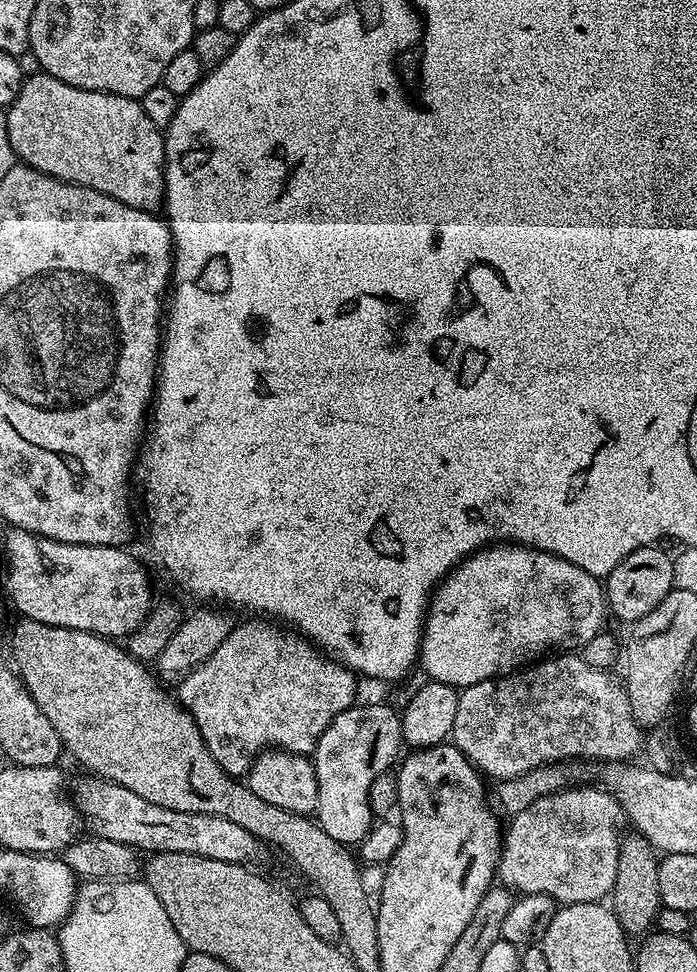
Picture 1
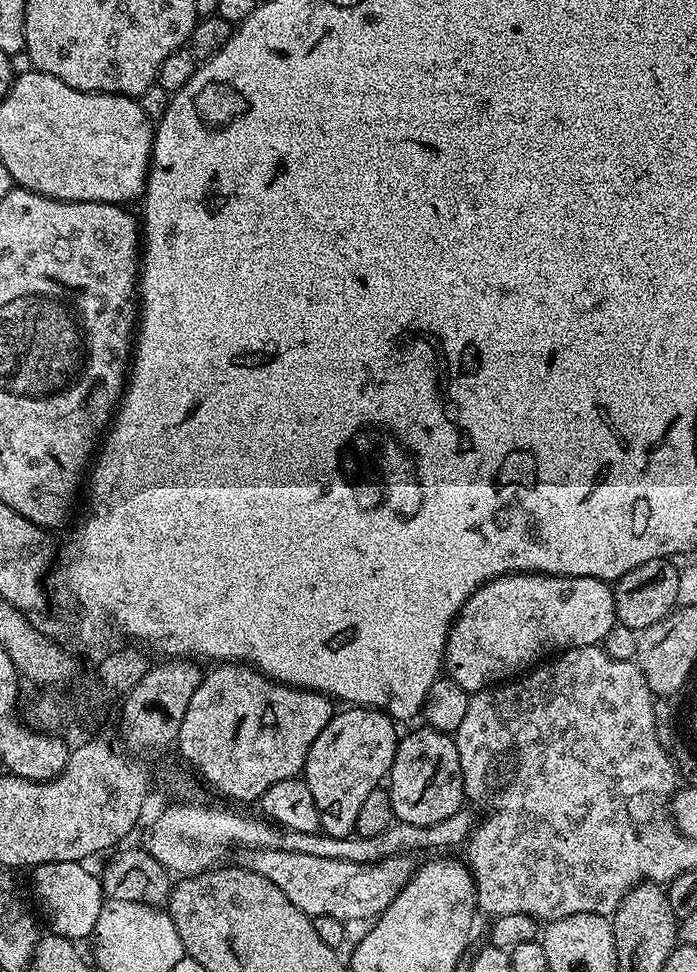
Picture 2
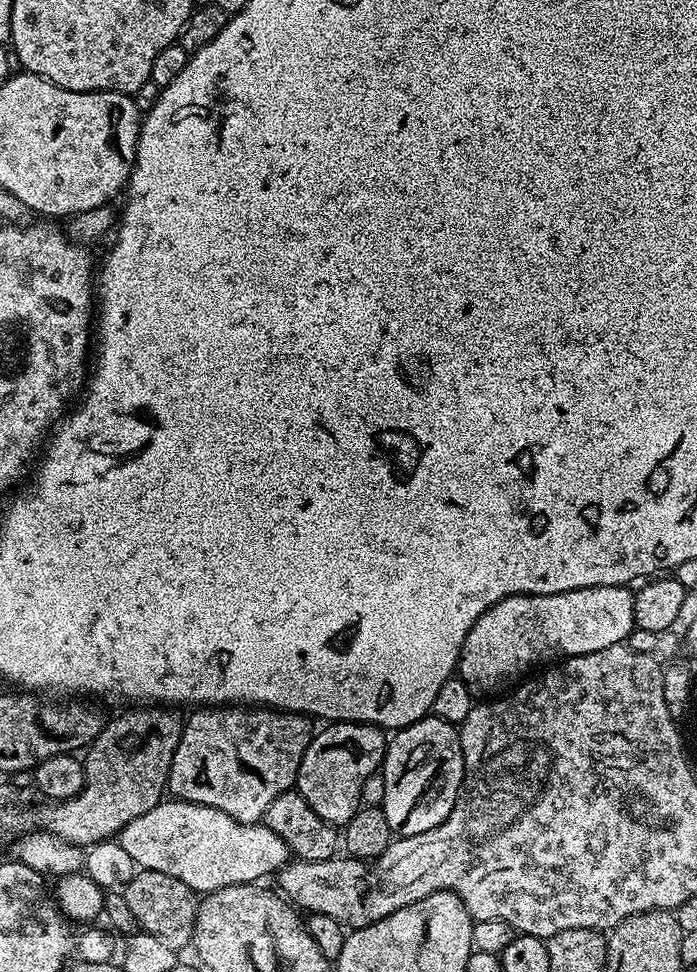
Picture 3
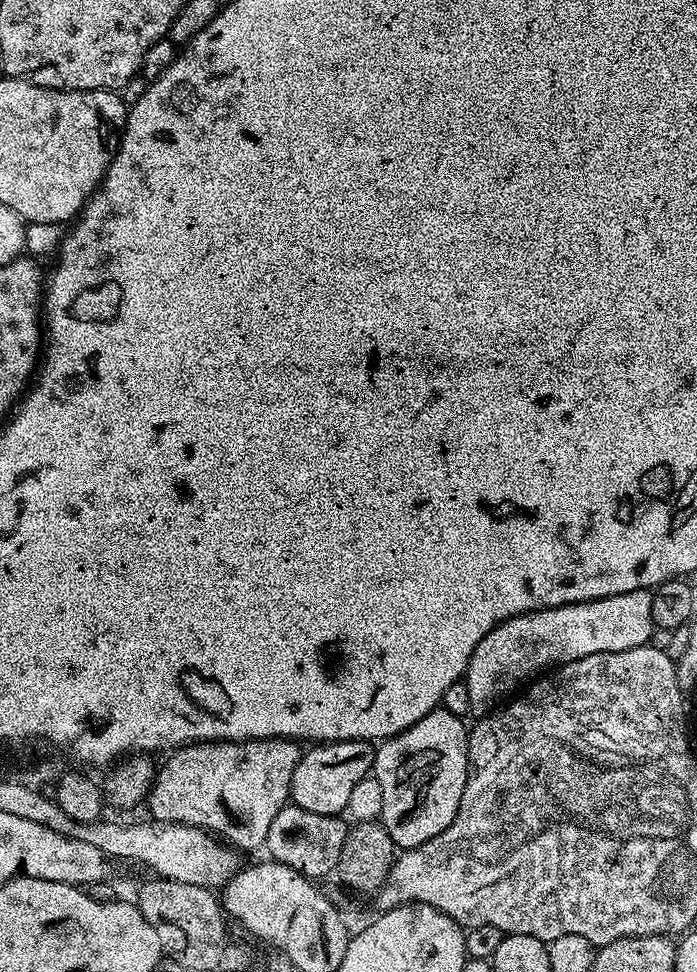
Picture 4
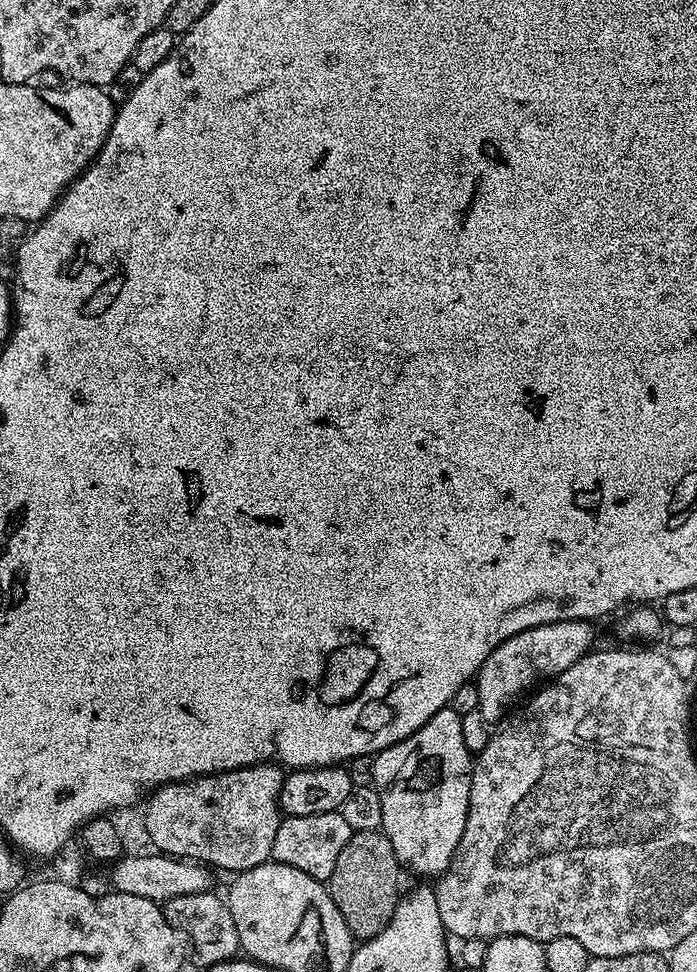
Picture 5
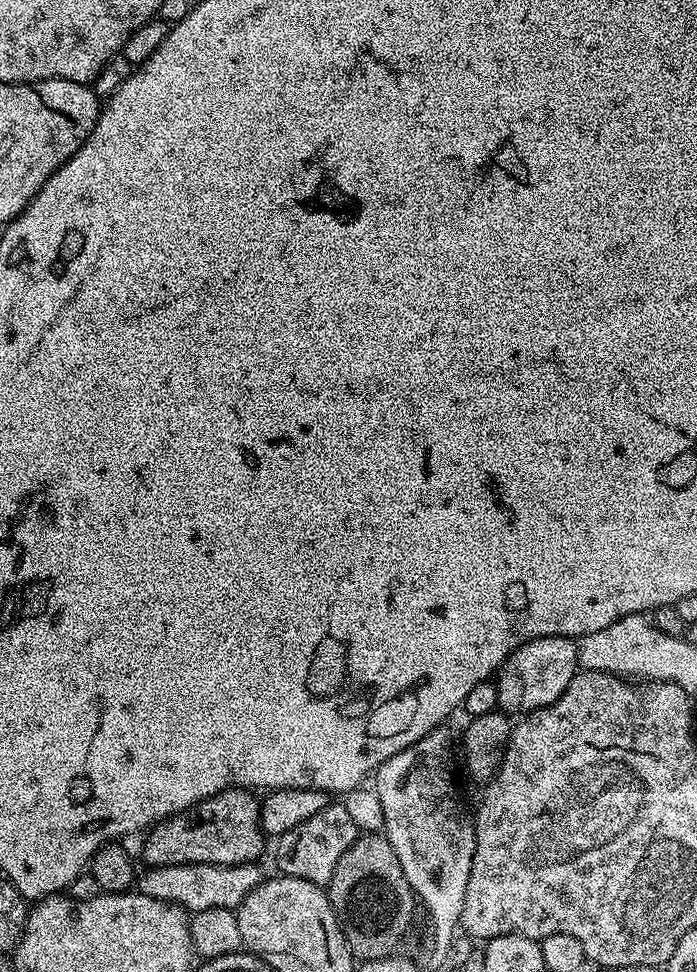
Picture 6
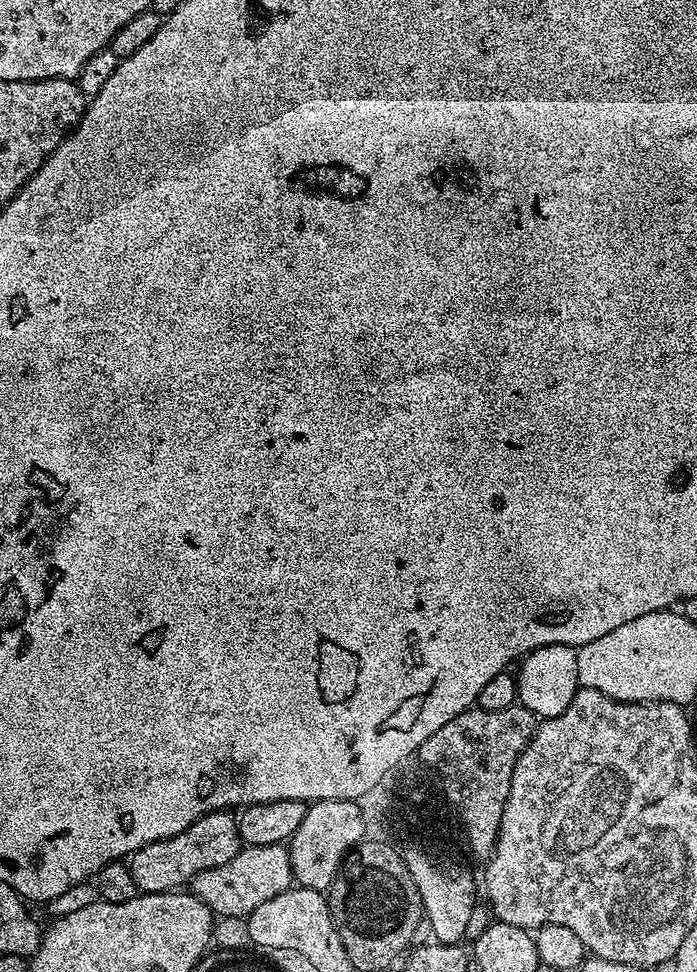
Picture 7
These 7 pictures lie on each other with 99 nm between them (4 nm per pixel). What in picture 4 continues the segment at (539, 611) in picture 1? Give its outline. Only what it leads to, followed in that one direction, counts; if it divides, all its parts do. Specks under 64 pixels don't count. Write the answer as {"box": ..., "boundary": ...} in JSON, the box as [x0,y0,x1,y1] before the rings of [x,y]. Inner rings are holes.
{"box":[466,588,653,713],"boundary":[[[646,588],[630,590],[627,596],[591,600],[589,604],[567,604],[543,612],[527,612],[514,620],[503,620],[494,630],[490,630],[490,634],[486,634],[486,638],[482,638],[482,642],[478,642],[476,652],[468,663],[466,683],[470,690],[470,706],[477,713],[491,713],[515,684],[522,683],[524,676],[531,674],[532,668],[552,670],[558,662],[586,658],[590,652],[634,650],[637,646],[649,643],[653,629],[652,592]]]}

